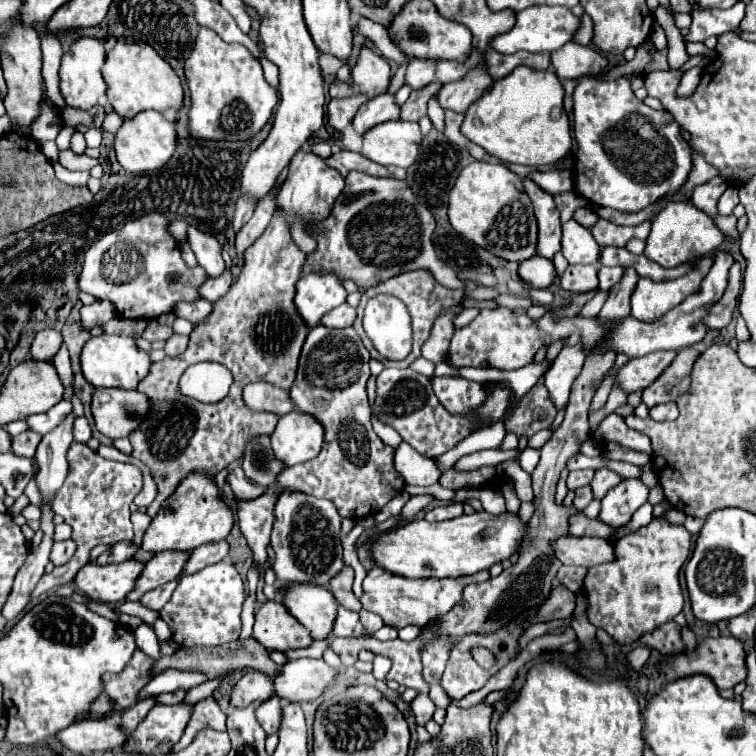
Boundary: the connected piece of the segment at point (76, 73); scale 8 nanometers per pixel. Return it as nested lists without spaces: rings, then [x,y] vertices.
[[[81,38],[69,48],[67,54],[63,54],[59,70],[61,94],[69,106],[79,110],[91,110],[97,104],[97,100],[107,92],[107,84],[101,74],[103,64],[105,64],[105,46],[95,38]]]

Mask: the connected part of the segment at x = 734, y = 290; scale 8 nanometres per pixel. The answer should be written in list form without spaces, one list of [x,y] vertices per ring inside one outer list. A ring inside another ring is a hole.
[[[735,262],[731,268],[731,278],[729,278],[729,286],[727,286],[727,294],[723,294],[723,298],[711,308],[711,314],[707,316],[707,326],[709,328],[725,328],[731,318],[733,312],[739,304],[739,294],[741,294],[741,284],[743,284],[743,274],[739,264]]]

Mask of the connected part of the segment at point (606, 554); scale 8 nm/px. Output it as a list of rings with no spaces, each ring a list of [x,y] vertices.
[[[567,536],[555,542],[555,554],[565,566],[585,566],[593,568],[599,564],[613,562],[615,550],[609,540],[603,538],[577,538]]]

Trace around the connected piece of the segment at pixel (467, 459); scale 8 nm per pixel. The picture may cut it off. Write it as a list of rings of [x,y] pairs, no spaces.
[[[481,450],[481,452],[475,452],[475,454],[463,456],[455,464],[455,470],[477,470],[477,468],[483,468],[483,466],[497,466],[497,464],[501,464],[505,460],[513,460],[515,456],[517,456],[517,450],[509,450],[509,452]]]

